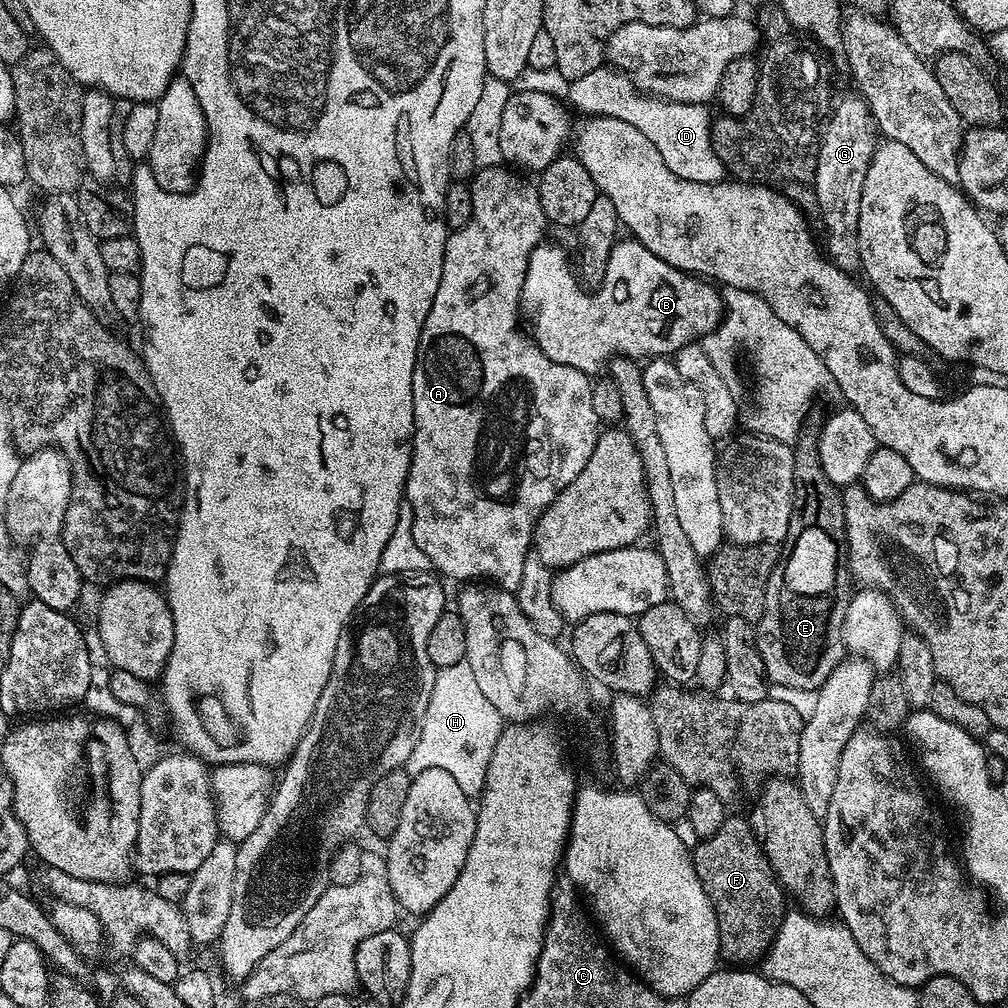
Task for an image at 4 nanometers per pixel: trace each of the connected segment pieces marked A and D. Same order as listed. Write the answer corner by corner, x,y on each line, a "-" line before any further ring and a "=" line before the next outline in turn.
497,166
494,168
481,168
471,177
470,187
472,190
472,198
474,200
474,214
470,218
470,222
466,222
466,226
449,231
448,241
446,242
446,252
444,261
442,262
442,280
438,282
438,294
434,294
434,306
430,306
430,314
426,314
426,322
422,326
422,334
418,342
418,350
416,351
416,365
412,374
412,393
414,394
414,430
412,431
412,461
408,470
408,477
404,482
404,495
406,497
406,508
412,511
410,513
410,521
412,528
411,541
417,553
428,555
428,560
441,572
444,576
449,576
452,580
460,580
459,582
476,582
484,581
491,582
497,588
504,588
506,591
513,594
518,590
518,582
522,582
522,566
528,560
530,549
532,548
532,530
536,526
536,520
546,510
546,506
550,506
550,502
554,502
554,498
560,493
560,490
566,487
570,482
574,482
574,478
578,478
578,474
582,474
582,466
586,466
586,462
590,462
590,454
594,454
594,446
596,439
600,437
601,424
600,416
596,413
596,404
592,401
592,384
589,373
582,370
574,370
574,366
566,366
554,362
550,358
546,358
544,351
537,346
535,339
526,337
520,333
520,304
522,308
522,297
524,295
524,279
528,270
528,259
532,251
545,239
544,228
546,229
546,221
544,211
542,210
542,202
540,195
536,189
536,184
530,182
527,184
522,177
519,176
519,171
513,170
508,166
=
611,66
590,70
590,74
582,74
582,78
571,81
567,88
567,103
573,109
576,107
578,111
586,112
587,117
618,118
642,130
642,134
646,134
646,138
658,146
662,162
666,162
666,166
674,166
674,174
678,174
678,178
707,184
719,184
725,179
725,166
712,145
714,116
707,112
709,109
705,105
683,104
647,95
639,91
625,73

